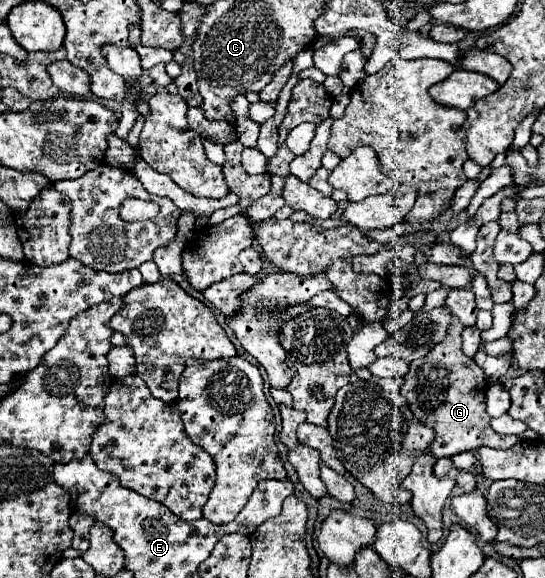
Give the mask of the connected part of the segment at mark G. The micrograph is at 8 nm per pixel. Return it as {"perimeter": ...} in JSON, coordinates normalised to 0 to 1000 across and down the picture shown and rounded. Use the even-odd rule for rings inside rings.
{"perimeter":[[[831,545],[820,583],[802,593],[780,618],[750,628],[750,645],[736,666],[736,680],[747,690],[758,718],[798,746],[791,784],[802,794],[850,780],[872,780],[886,770],[934,777],[952,763],[949,753],[912,753],[901,742],[901,721],[890,711],[890,673],[894,656],[886,642],[864,618],[846,607],[846,555]]]}

